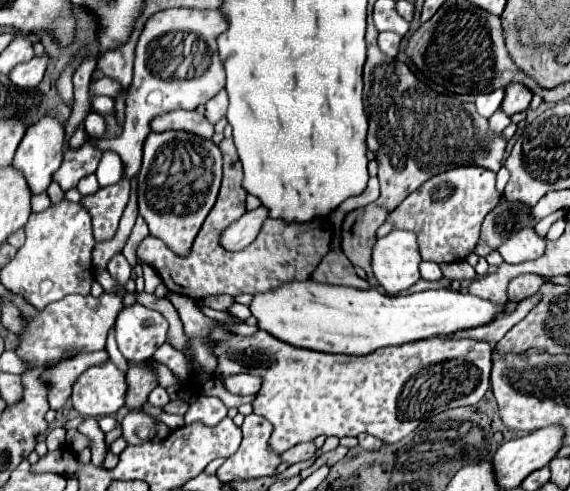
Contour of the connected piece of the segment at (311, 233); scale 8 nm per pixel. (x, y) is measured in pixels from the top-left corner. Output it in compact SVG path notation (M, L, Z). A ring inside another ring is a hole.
M224 138L219 143L219 149L223 153L223 183L217 197L215 207L207 215L199 235L193 241L193 247L187 257L179 257L160 239L148 235L137 248L137 256L145 264L149 264L163 279L165 287L173 293L191 297L195 301L205 299L209 295L243 295L243 293L261 293L267 289L273 289L275 285L287 283L287 281L305 281L313 275L317 265L321 263L323 255L327 255L331 245L333 227L327 219L315 219L307 225L287 225L283 221L271 221L268 218L257 239L247 245L243 251L229 253L219 247L219 233L233 221L237 221L245 213L245 189L241 187L243 181L243 169L241 161L233 145L233 138ZM275 233L277 233L277 249L275 249Z

